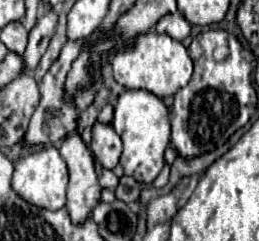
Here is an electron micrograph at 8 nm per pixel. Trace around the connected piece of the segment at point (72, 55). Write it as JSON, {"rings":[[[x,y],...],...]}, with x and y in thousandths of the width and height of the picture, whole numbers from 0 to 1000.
{"rings":[[[320,158],[320,166],[259,166],[259,183],[243,191],[228,241],[205,257],[205,274],[189,282],[189,299],[174,307],[166,340],[151,349],[151,382],[158,382],[158,423],[120,490],[120,515],[97,548],[97,598],[104,606],[143,606],[143,598],[181,598],[197,581],[236,581],[251,573],[266,548],[282,548],[290,531],[290,506],[297,506],[297,465],[282,456],[282,440],[259,423],[251,407],[251,324],[266,307],[266,274],[290,257],[297,224],[313,224],[313,199],[336,183],[344,166]]]}

